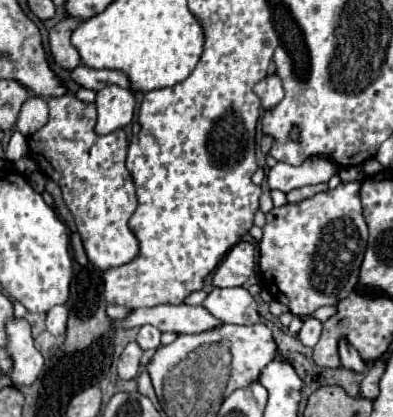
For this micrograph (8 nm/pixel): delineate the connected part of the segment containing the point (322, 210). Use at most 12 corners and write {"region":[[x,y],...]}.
{"region":[[359,181],[267,213],[259,269],[295,315],[359,283]]}

